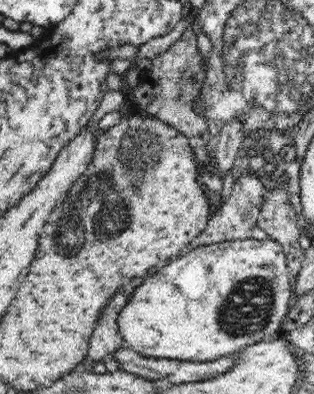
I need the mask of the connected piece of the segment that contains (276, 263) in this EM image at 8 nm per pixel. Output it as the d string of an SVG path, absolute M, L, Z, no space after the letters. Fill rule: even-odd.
M268 237L265 241L243 238L235 239L235 241L221 241L199 246L199 249L193 249L185 257L181 257L181 259L177 259L177 261L165 265L165 267L161 267L159 273L155 273L143 285L137 287L137 291L133 293L129 303L119 313L119 333L122 337L123 345L134 349L143 357L194 362L213 361L223 356L234 355L247 345L262 342L265 339L265 335L282 332L282 324L285 321L285 317L287 317L287 313L290 312L293 302L292 288L293 277L287 265L287 256L283 251L282 245L275 241L274 238Z

